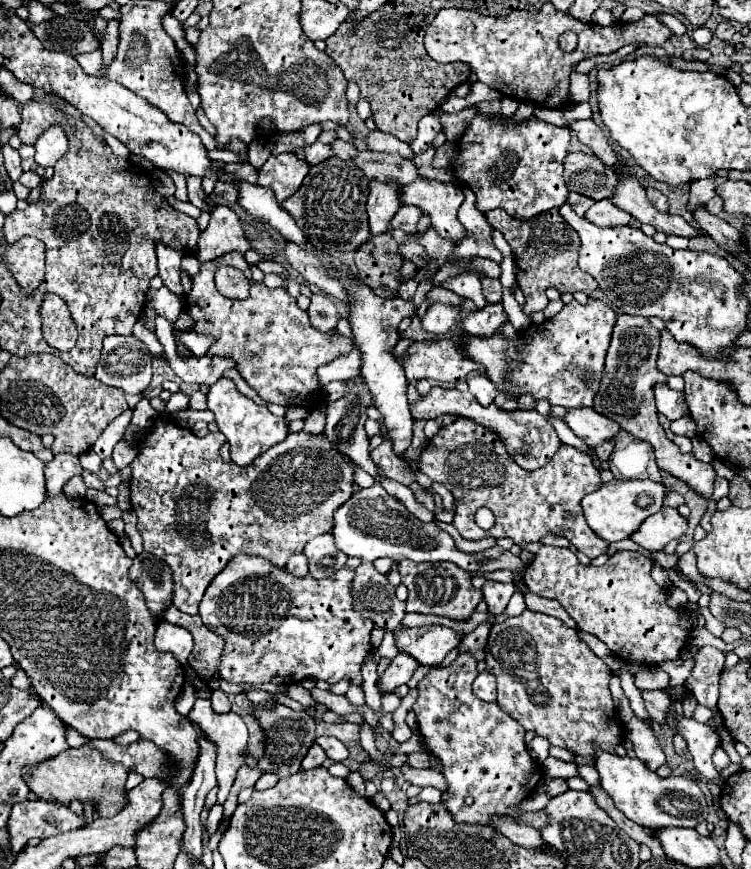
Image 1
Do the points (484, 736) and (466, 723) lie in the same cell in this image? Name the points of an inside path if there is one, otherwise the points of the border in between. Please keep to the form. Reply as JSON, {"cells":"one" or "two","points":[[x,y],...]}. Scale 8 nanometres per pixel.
{"cells":"one","points":[[474,727]]}

